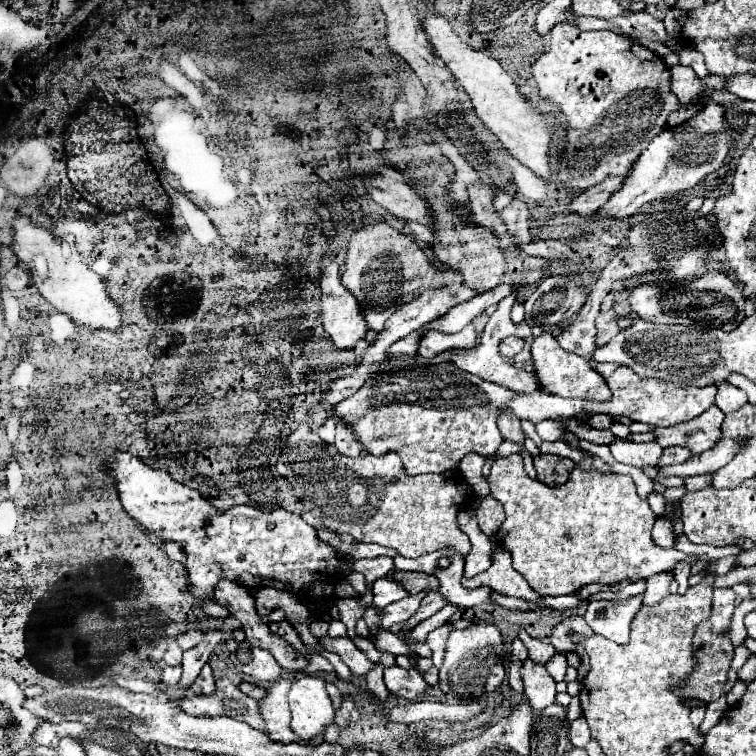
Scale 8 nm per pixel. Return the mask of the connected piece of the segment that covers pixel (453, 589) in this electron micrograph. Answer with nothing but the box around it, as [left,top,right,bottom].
[393,547,494,607]

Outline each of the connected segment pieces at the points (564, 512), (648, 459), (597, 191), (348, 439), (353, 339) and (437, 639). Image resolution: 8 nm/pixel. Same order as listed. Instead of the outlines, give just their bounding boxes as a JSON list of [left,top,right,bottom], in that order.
[[488,441,694,595],[610,439,662,469],[570,175,624,215],[334,419,362,455],[320,263,368,351],[426,623,454,669]]

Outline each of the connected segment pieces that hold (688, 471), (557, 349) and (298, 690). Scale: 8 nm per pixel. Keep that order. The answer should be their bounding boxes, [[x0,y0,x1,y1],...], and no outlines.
[[658,439,736,479],[532,327,612,401],[288,675,342,743]]

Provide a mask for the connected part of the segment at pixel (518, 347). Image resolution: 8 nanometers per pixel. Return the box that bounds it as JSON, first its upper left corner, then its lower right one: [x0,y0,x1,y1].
[502,337,524,359]

